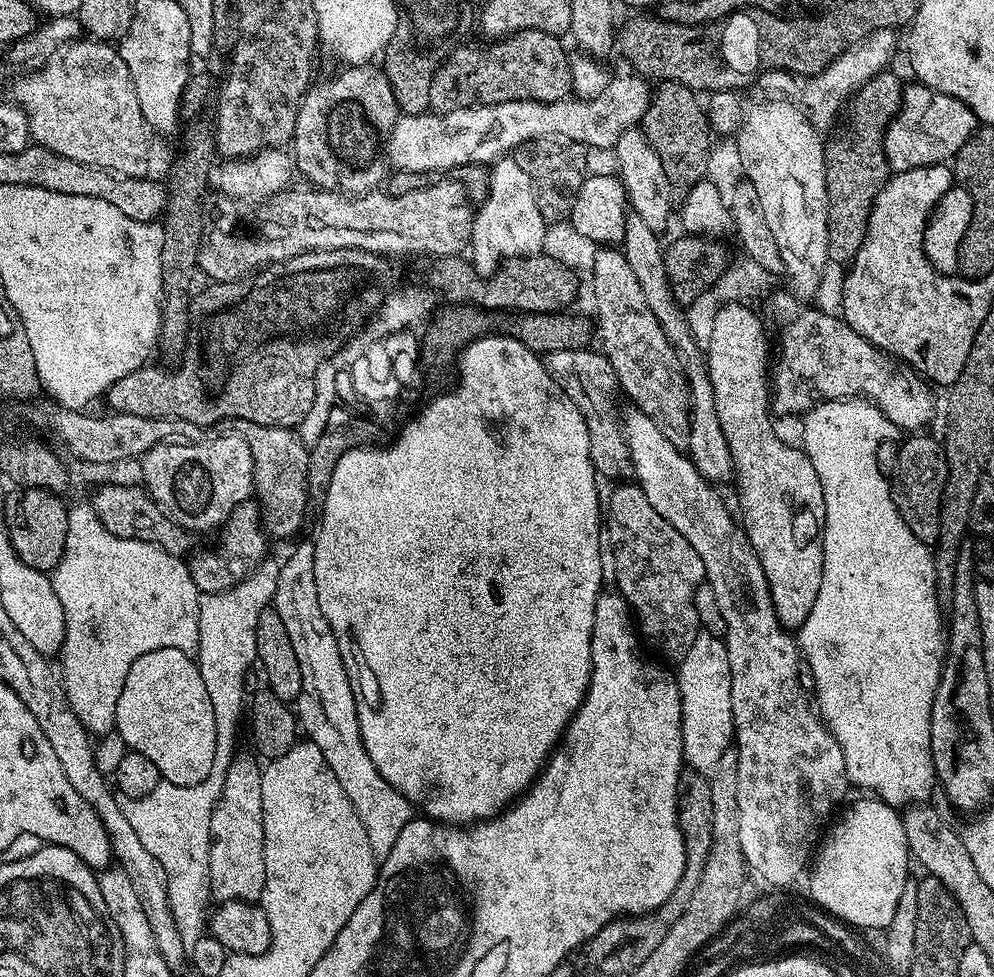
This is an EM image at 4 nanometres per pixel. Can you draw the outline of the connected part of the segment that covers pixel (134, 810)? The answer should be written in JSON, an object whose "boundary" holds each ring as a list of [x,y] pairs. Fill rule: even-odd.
{"boundary":[[[266,556],[241,583],[236,584],[230,590],[220,592],[203,592],[199,598],[198,606],[198,640],[199,646],[195,650],[196,661],[202,682],[205,683],[206,694],[209,695],[210,706],[213,706],[215,724],[215,754],[214,766],[210,766],[210,773],[202,782],[194,786],[169,787],[168,796],[172,804],[164,804],[163,787],[150,790],[150,794],[128,798],[123,801],[122,807],[126,814],[126,822],[134,826],[134,834],[142,841],[142,846],[162,862],[162,870],[166,870],[166,882],[168,883],[168,897],[170,898],[170,914],[174,914],[174,926],[178,926],[178,935],[182,938],[182,946],[185,950],[191,950],[194,942],[206,934],[208,917],[210,912],[210,889],[208,887],[208,855],[210,854],[210,842],[212,831],[210,830],[210,818],[218,798],[222,794],[222,786],[226,782],[226,770],[228,765],[235,760],[236,730],[246,710],[246,696],[244,700],[244,688],[247,674],[252,662],[257,661],[256,626],[258,616],[263,608],[273,603],[276,597],[278,574],[281,563]]]}

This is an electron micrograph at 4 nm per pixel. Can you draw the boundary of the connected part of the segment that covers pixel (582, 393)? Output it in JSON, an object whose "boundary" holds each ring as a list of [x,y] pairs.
{"boundary":[[[586,347],[549,352],[543,357],[544,368],[574,402],[574,406],[578,406],[586,422],[586,430],[590,434],[590,462],[596,468],[597,477],[608,482],[624,482],[632,476],[632,459],[622,435],[621,413],[616,413],[618,385],[614,366],[610,366],[603,351],[592,351],[591,347]]]}

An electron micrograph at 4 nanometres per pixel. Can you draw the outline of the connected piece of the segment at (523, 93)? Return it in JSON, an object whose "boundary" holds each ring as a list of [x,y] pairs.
{"boundary":[[[522,30],[503,40],[489,42],[485,51],[465,51],[455,56],[447,69],[436,77],[432,86],[432,101],[440,109],[456,108],[470,104],[501,104],[515,100],[533,100],[543,104],[553,104],[555,100],[565,99],[571,93],[569,49],[564,49],[561,37],[552,36],[542,30]]]}

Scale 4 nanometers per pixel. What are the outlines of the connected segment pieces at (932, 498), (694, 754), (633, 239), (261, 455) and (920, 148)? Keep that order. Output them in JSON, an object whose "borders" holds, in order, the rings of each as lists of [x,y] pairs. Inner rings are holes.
{"borders":[[[[912,434],[907,437],[908,441],[901,446],[896,452],[896,476],[900,479],[900,484],[904,487],[904,493],[899,493],[896,500],[896,508],[900,512],[902,522],[906,522],[906,526],[910,526],[910,530],[919,540],[925,542],[931,541],[939,534],[939,510],[940,499],[943,494],[943,486],[946,485],[947,464],[944,457],[944,446],[939,439],[936,440],[932,436],[924,436],[928,434]]],[[[700,631],[690,650],[681,656],[674,675],[682,698],[682,746],[684,763],[699,776],[711,777],[722,758],[720,752],[720,680],[730,678],[730,662],[723,639]]],[[[629,211],[624,216],[624,239],[622,251],[630,270],[634,270],[634,278],[638,278],[638,286],[642,286],[642,294],[646,294],[646,306],[658,318],[666,338],[673,348],[680,353],[684,366],[684,375],[688,378],[688,408],[690,410],[690,438],[686,445],[687,455],[692,464],[713,485],[720,486],[723,480],[731,481],[734,476],[730,446],[726,442],[726,434],[722,434],[722,422],[718,422],[718,410],[714,410],[714,390],[710,386],[708,366],[705,357],[696,349],[696,340],[692,337],[692,328],[684,317],[685,309],[672,297],[672,283],[668,281],[664,265],[664,248],[657,233],[638,213]]],[[[245,420],[235,421],[235,431],[243,436],[252,455],[252,487],[260,506],[260,520],[265,533],[273,541],[292,536],[304,524],[304,515],[310,509],[308,498],[309,445],[291,428],[258,426]]],[[[912,82],[905,87],[898,114],[884,132],[884,153],[893,173],[951,161],[966,146],[978,121],[958,98],[942,94],[925,84]]]]}

